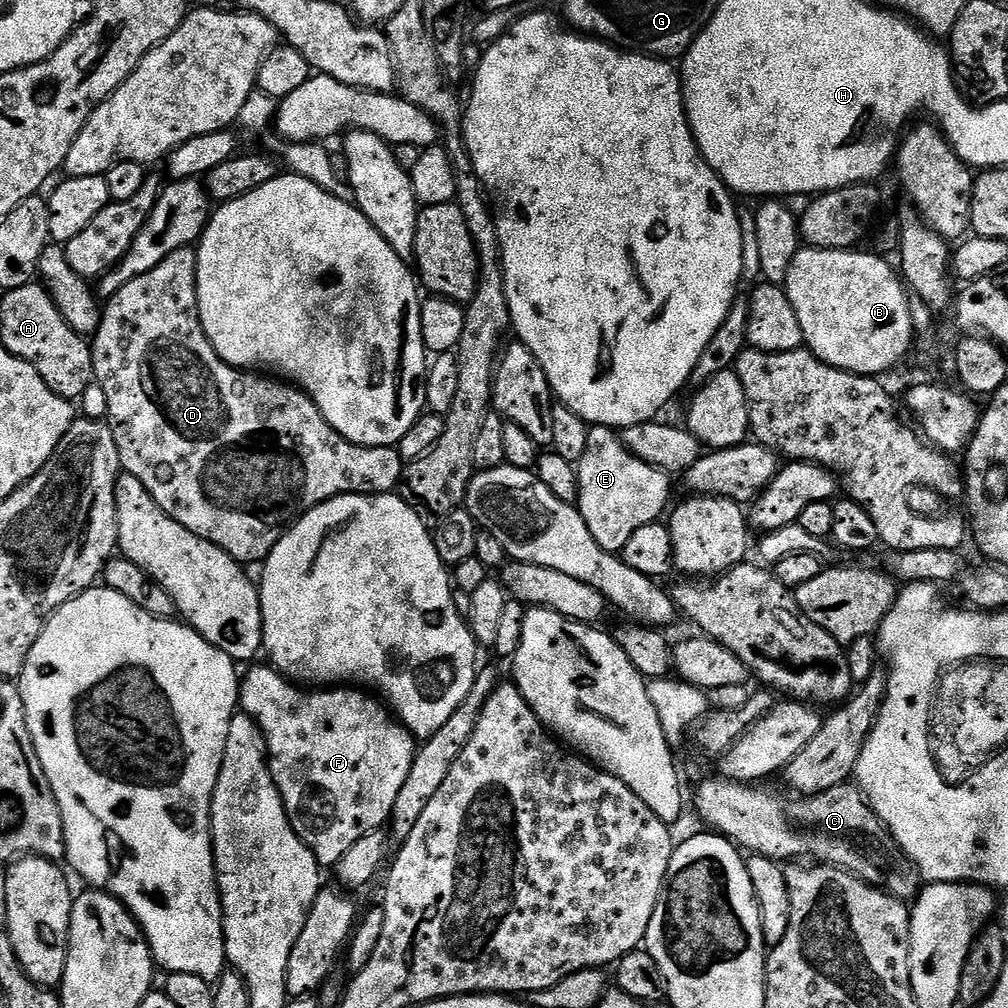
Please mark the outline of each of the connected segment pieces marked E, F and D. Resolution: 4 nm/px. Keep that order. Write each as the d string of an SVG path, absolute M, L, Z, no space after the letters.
M589 427L586 454L582 454L576 473L580 487L578 501L580 513L590 534L594 534L594 542L598 542L598 546L602 546L602 550L607 552L623 553L626 541L633 536L634 530L657 523L663 517L660 515L663 514L664 507L665 512L669 507L668 495L672 492L672 484L668 481L671 480L669 473L642 462L642 458L634 458L634 454L630 454L623 439L613 429Z
M267 663L259 664L252 666L244 680L240 681L239 711L252 719L262 730L268 747L268 769L272 771L272 777L280 791L284 809L288 812L298 838L302 838L304 845L310 849L321 866L334 866L342 858L342 854L346 854L346 850L350 850L350 846L358 842L358 838L366 838L366 834L381 831L389 823L394 810L394 801L398 798L398 790L402 790L402 782L406 782L406 774L410 774L412 759L416 757L417 737L413 736L403 724L393 719L389 709L379 699L371 700L368 697L371 695L367 691L357 690L352 686L332 686L327 690L309 690L289 680L287 676L277 672Z
M183 248L182 250L174 250L174 254L170 254L170 258L166 258L162 262L158 262L158 266L154 266L154 270L150 270L146 274L142 274L138 278L134 278L134 282L126 282L126 286L122 286L122 290L118 290L118 294L107 297L106 303L103 305L100 314L100 325L96 328L96 335L91 337L90 347L92 349L92 375L95 383L102 386L102 391L106 393L106 406L108 407L108 415L106 423L109 430L114 434L114 446L118 446L118 454L120 455L120 467L125 473L134 478L138 478L138 482L142 482L142 486L146 486L146 490L150 494L150 498L154 498L154 502L158 502L158 506L162 506L162 510L166 510L166 514L170 518L174 518L174 522L178 522L182 526L186 526L186 530L190 530L190 534L198 534L198 538L210 541L214 546L218 546L226 554L230 554L230 558L240 561L241 565L250 562L258 562L259 560L267 560L268 555L274 550L274 546L283 538L285 532L314 506L318 506L327 500L333 500L336 496L382 496L392 494L400 487L400 479L404 473L405 461L400 457L399 447L392 448L367 448L367 443L357 442L355 439L338 434L338 430L334 430L334 426L330 426L330 422L326 422L326 418L318 410L318 406L308 397L307 392L299 387L293 386L288 382L281 382L276 378L269 378L264 374L253 374L248 370L233 368L231 364L225 362L219 354L214 350L214 346L210 342L210 338L206 338L204 327L200 321L200 311L198 310L198 294L196 293L196 275L198 274L198 258L196 257L196 248Z

